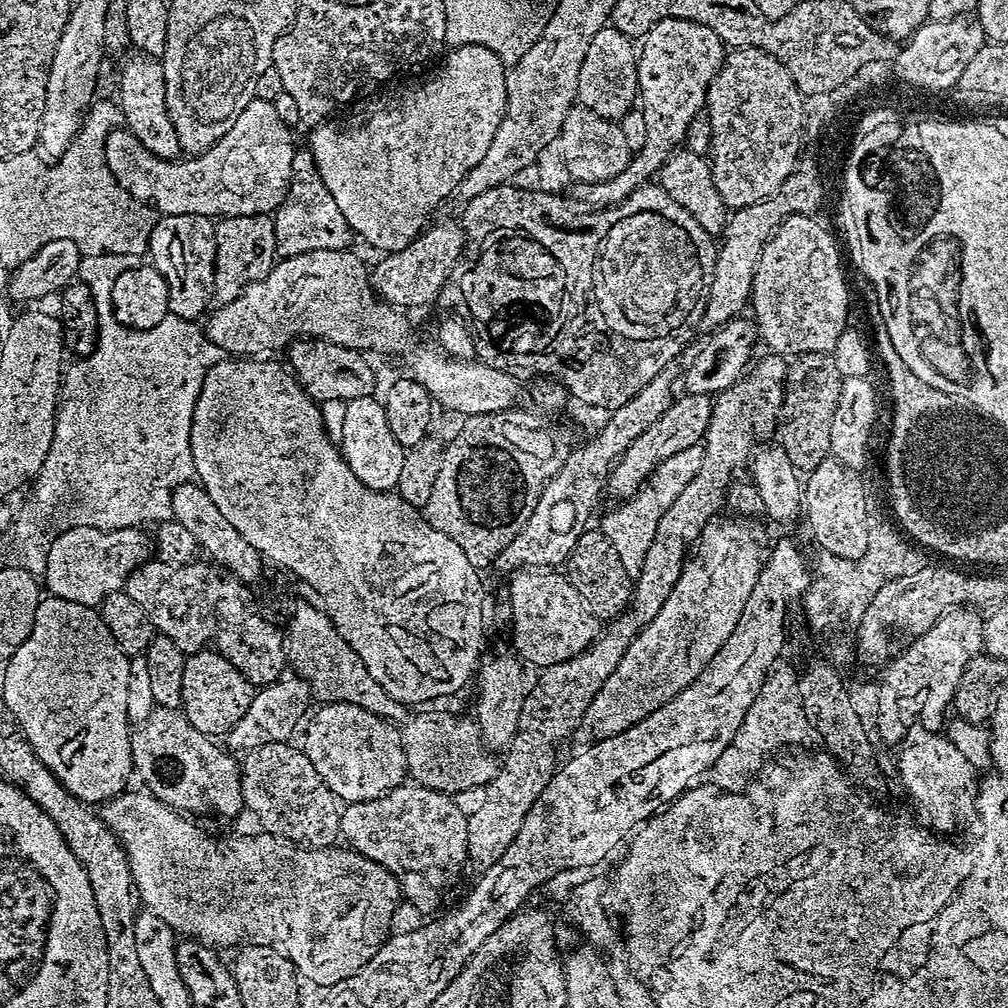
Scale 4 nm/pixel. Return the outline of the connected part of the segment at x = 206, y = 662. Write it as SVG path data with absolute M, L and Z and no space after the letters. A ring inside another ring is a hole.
M205 650L187 657L182 675L182 711L190 726L202 730L202 734L213 738L227 737L242 721L253 695L254 685L221 652Z

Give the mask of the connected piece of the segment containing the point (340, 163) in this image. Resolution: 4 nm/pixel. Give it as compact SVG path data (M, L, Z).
M475 44L453 48L456 49L443 57L444 68L438 69L436 76L430 77L425 84L412 84L402 89L365 124L357 128L320 128L312 136L310 155L334 194L338 208L346 214L355 235L381 248L381 253L401 252L416 243L429 227L428 215L435 210L436 204L442 203L452 188L459 189L469 170L484 161L504 111L508 109L505 61L493 49Z

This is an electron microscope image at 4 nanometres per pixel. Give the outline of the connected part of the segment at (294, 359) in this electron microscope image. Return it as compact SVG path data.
M305 338L291 345L287 349L287 356L291 371L307 389L308 395L317 402L325 402L324 400L347 402L377 395L376 368L364 357L367 355L359 348L338 346L329 340Z

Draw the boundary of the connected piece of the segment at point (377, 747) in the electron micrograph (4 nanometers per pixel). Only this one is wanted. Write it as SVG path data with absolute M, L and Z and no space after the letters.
M328 702L317 710L302 748L343 803L362 803L401 786L409 775L406 740L401 729L399 732L396 728L393 721L370 714L362 706Z

